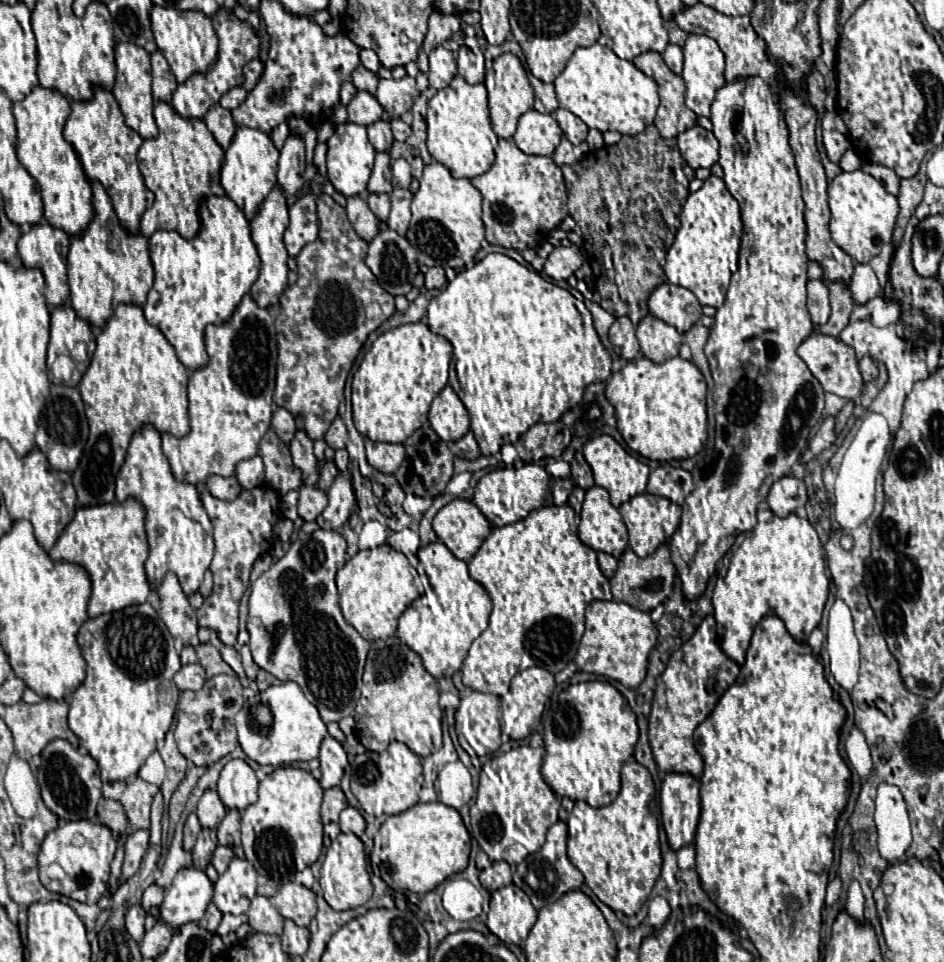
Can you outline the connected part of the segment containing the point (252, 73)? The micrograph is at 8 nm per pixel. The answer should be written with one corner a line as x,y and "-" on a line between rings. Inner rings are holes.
252,60
250,64
246,64
246,68
244,68
244,76
246,76
244,90
246,90
246,92
254,90
254,86
258,84
258,80
260,80
262,72
264,72
264,64
262,64
260,60

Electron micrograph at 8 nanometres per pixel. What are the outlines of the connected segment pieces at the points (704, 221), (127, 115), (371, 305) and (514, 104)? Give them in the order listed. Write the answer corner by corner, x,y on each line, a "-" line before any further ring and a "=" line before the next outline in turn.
710,176
698,192
692,192
680,214
680,228
676,232
676,240
666,254
664,274
670,284
688,288
696,294
702,306
720,308
730,279
738,268
740,236
740,206
728,192
722,178
=
118,42
116,44
116,82
112,88
114,98
120,104
120,110
124,114
124,120
130,128
134,128
142,138
150,138
158,134
154,116
152,116
152,90
150,90
150,82
152,82
152,74
150,74
150,54
132,42
=
322,194
316,204
320,226
318,238
316,242
306,244
296,256
298,280
280,296
280,310
276,314
278,376
274,390
274,402
278,406
290,410
294,416
298,412
304,416
304,428
312,440
320,440
336,418
340,400
344,398
346,378
368,334
374,332
394,312
394,296
382,290
380,284
374,280
370,268
366,268
364,258
368,252
368,242
356,234
346,216
346,210
328,194
=
502,54
494,60
492,69
487,72
484,82
488,92
488,110
490,110
490,120
492,120
492,130
498,138
510,140
516,132
518,118
532,110
534,106
534,92
528,82
528,74
522,66
522,62
514,54

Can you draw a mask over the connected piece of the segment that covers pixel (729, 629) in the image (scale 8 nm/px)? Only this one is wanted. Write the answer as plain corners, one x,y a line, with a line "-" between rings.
770,508
760,510
756,528
736,538
718,570
712,604
722,650
742,664
754,626
768,614
780,616
794,640
804,642
820,624
828,592
830,580
824,550
808,518
800,518
798,514
780,518

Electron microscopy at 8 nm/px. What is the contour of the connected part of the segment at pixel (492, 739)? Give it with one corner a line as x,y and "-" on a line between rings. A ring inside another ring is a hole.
472,692
460,700
460,706
456,710
457,735
475,768
482,767
478,756
492,754
502,745
501,717
500,700
494,694

